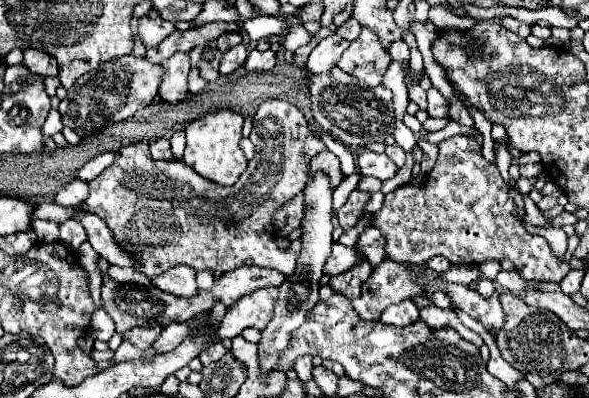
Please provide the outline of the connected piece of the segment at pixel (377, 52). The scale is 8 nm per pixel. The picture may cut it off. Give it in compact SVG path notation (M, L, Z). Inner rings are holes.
M362 27L360 37L350 43L350 47L343 52L337 66L344 73L360 81L366 81L368 85L382 85L382 77L390 61L392 59L384 49L384 45L380 43L378 35Z

